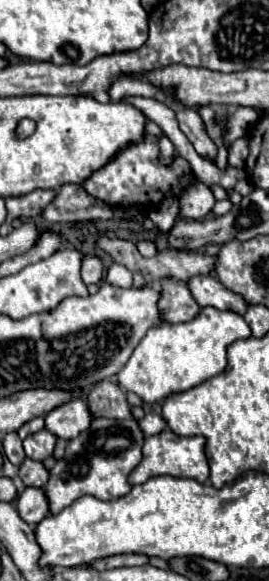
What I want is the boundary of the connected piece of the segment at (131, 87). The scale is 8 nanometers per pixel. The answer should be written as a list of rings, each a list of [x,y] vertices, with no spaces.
[[[119,77],[115,83],[111,83],[111,87],[107,89],[109,97],[113,101],[123,101],[125,97],[155,97],[159,101],[165,101],[165,97],[169,99],[171,95],[151,87],[151,83],[143,83],[139,79],[131,79],[131,77]]]

